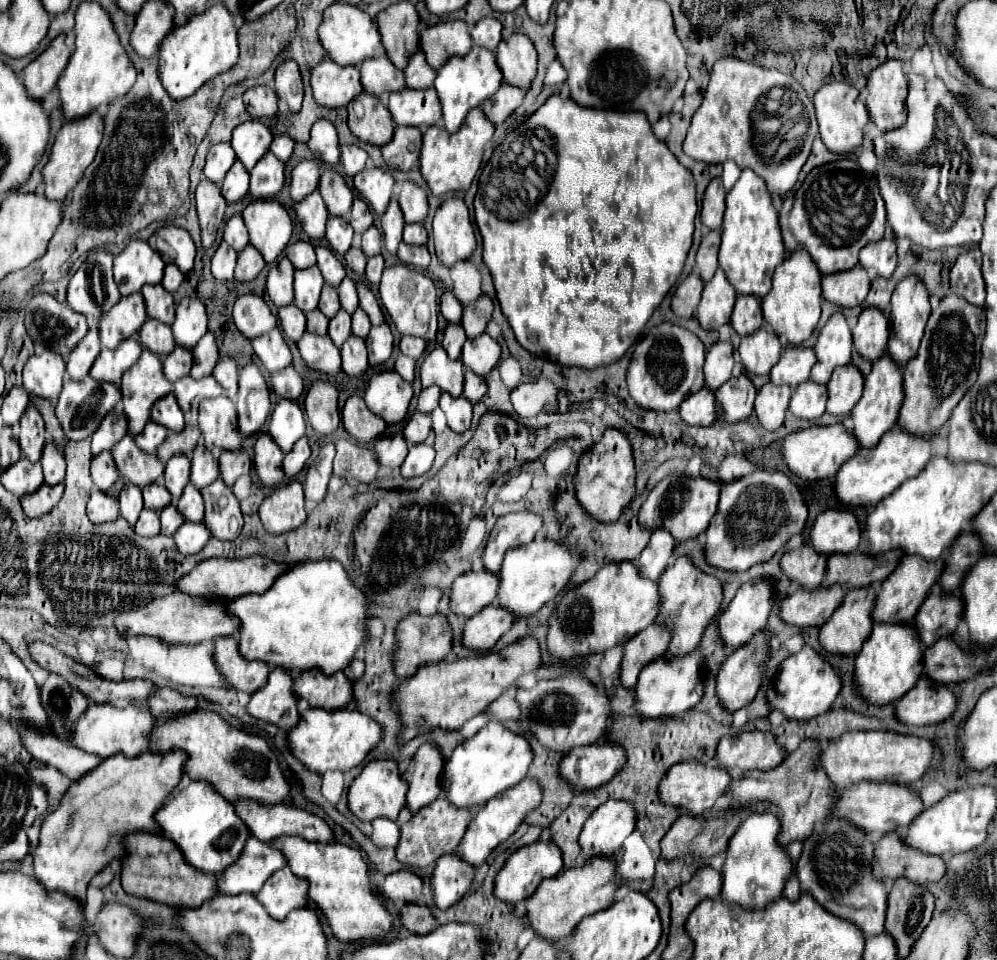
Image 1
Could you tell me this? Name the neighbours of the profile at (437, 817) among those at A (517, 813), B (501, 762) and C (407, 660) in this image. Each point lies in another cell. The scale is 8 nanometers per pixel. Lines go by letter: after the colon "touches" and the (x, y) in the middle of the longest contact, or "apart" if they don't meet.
A: touches (465, 832)
B: touches (457, 807)
C: apart

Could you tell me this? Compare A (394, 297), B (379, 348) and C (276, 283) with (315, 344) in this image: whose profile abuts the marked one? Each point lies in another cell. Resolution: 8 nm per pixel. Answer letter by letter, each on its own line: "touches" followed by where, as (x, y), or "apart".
A: apart
B: apart
C: apart

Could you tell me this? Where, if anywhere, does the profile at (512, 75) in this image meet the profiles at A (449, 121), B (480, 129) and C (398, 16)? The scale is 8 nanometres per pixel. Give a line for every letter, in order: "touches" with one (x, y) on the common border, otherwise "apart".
A: touches (498, 68)
B: apart
C: apart

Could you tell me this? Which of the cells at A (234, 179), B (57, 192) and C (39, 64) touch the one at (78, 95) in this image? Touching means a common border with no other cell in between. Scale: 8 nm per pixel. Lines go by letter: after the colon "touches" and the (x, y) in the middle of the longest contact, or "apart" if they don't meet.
A: apart
B: touches (82, 115)
C: touches (64, 69)

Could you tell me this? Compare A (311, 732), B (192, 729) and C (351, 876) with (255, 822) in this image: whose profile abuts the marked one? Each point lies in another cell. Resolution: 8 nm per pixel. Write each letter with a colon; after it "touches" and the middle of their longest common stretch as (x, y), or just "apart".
A: apart
B: touches (261, 802)
C: touches (304, 838)

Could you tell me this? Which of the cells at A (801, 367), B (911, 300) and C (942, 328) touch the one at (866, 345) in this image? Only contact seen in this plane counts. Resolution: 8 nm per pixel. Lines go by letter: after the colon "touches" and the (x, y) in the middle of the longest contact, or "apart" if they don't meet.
A: apart
B: touches (889, 335)
C: apart

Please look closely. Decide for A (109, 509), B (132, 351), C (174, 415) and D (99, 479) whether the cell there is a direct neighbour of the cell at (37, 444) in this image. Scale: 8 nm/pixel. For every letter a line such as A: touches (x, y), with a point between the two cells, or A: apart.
A: apart
B: apart
C: apart
D: apart

